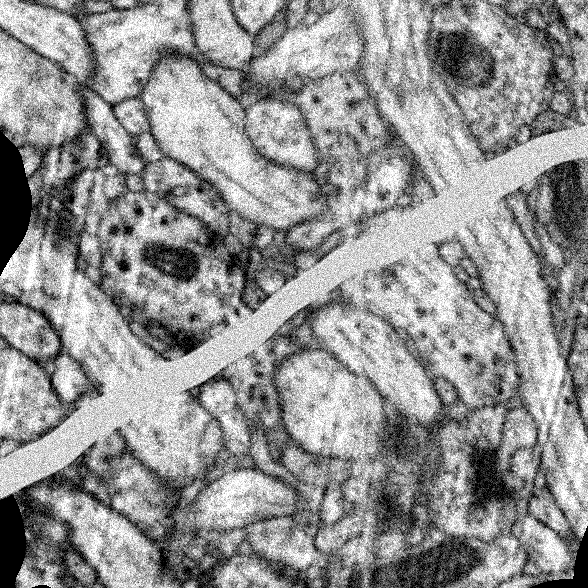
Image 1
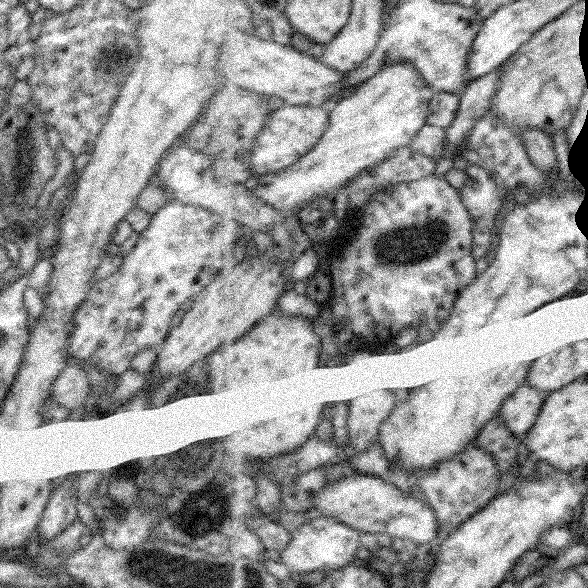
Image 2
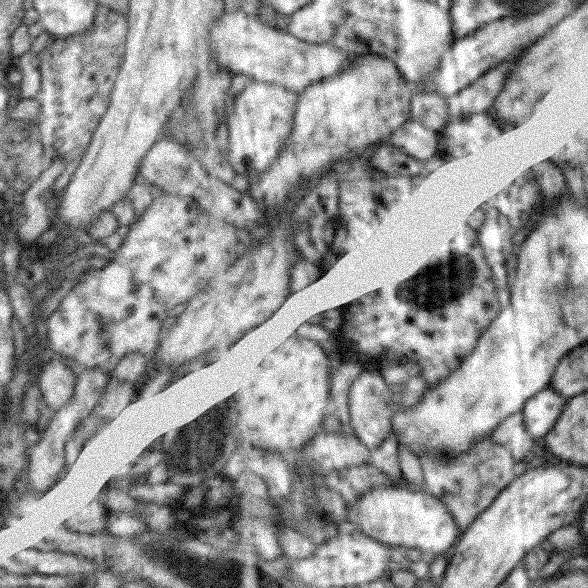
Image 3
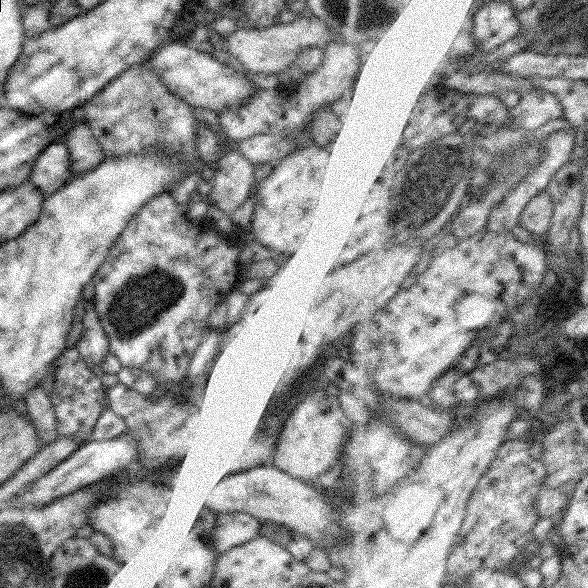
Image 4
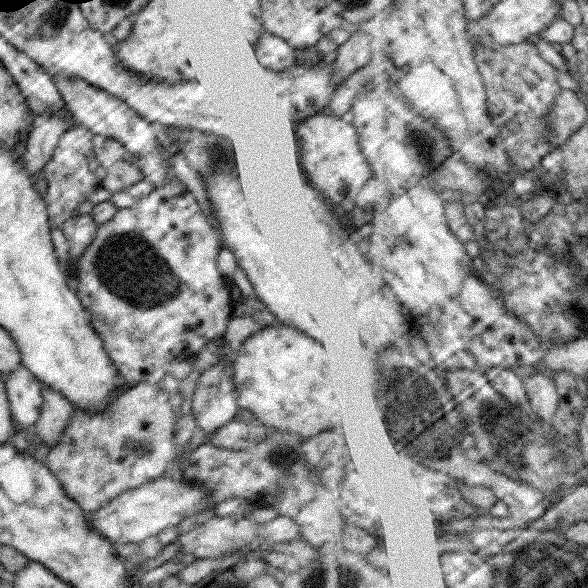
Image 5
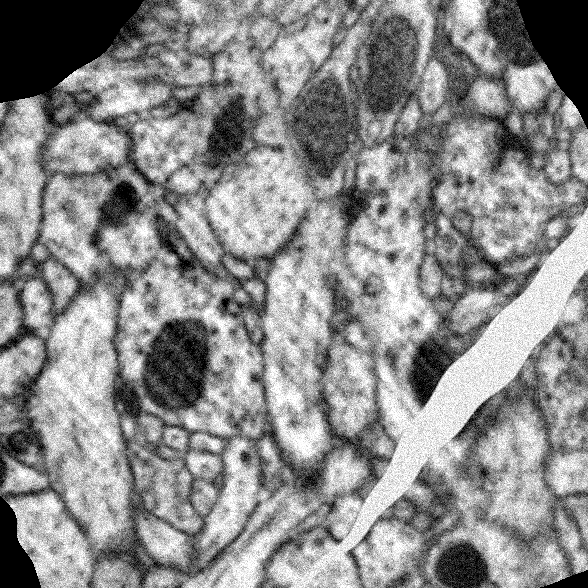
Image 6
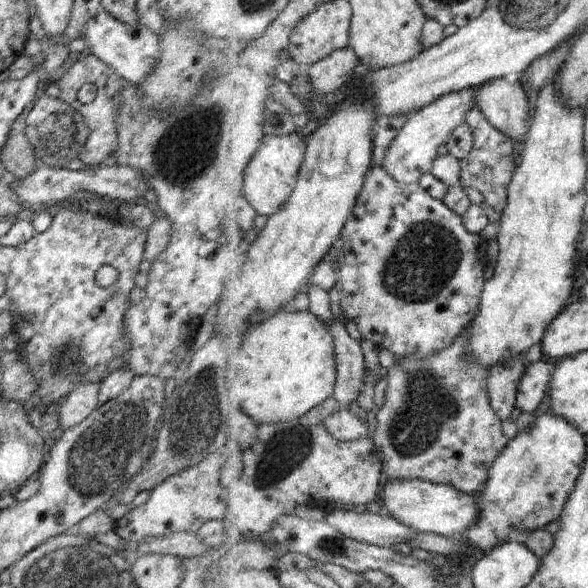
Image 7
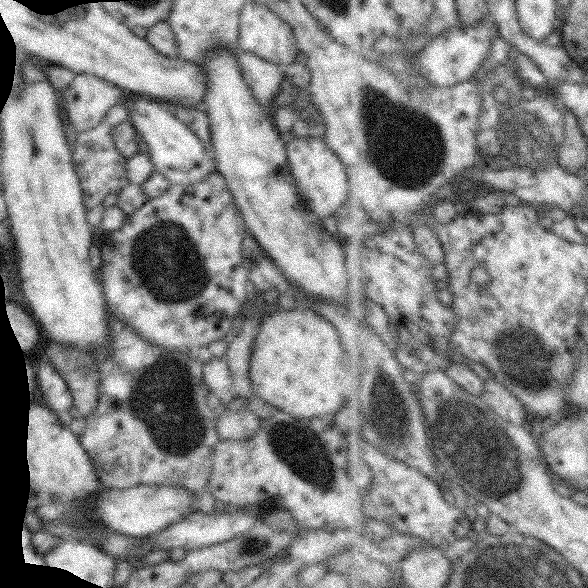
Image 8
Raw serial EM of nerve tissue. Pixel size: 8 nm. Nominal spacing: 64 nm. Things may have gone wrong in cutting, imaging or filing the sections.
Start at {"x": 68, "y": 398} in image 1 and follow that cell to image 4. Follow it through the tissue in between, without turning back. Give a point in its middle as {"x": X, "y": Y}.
{"x": 49, "y": 169}

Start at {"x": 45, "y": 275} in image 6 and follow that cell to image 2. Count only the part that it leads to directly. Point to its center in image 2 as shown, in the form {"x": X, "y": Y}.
{"x": 496, "y": 438}

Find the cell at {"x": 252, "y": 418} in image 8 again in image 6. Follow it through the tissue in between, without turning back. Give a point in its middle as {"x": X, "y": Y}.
{"x": 185, "y": 180}

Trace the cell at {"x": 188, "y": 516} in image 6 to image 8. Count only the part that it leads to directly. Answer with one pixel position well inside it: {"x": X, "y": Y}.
{"x": 99, "y": 169}

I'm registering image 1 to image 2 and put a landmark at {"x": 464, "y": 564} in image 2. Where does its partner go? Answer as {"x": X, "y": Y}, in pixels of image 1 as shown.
{"x": 136, "y": 562}

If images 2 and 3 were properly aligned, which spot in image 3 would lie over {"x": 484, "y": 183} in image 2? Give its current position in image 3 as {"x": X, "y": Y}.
{"x": 502, "y": 220}

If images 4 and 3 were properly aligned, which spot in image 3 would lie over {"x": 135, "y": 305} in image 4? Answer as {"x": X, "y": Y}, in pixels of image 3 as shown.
{"x": 449, "y": 277}

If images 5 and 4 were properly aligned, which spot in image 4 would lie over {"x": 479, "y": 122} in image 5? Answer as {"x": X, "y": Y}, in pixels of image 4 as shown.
{"x": 460, "y": 483}

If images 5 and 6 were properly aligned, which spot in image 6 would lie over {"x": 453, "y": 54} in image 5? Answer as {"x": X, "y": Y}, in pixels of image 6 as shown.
{"x": 533, "y": 469}

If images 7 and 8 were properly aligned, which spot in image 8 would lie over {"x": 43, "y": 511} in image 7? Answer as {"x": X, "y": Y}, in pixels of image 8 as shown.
{"x": 544, "y": 511}

